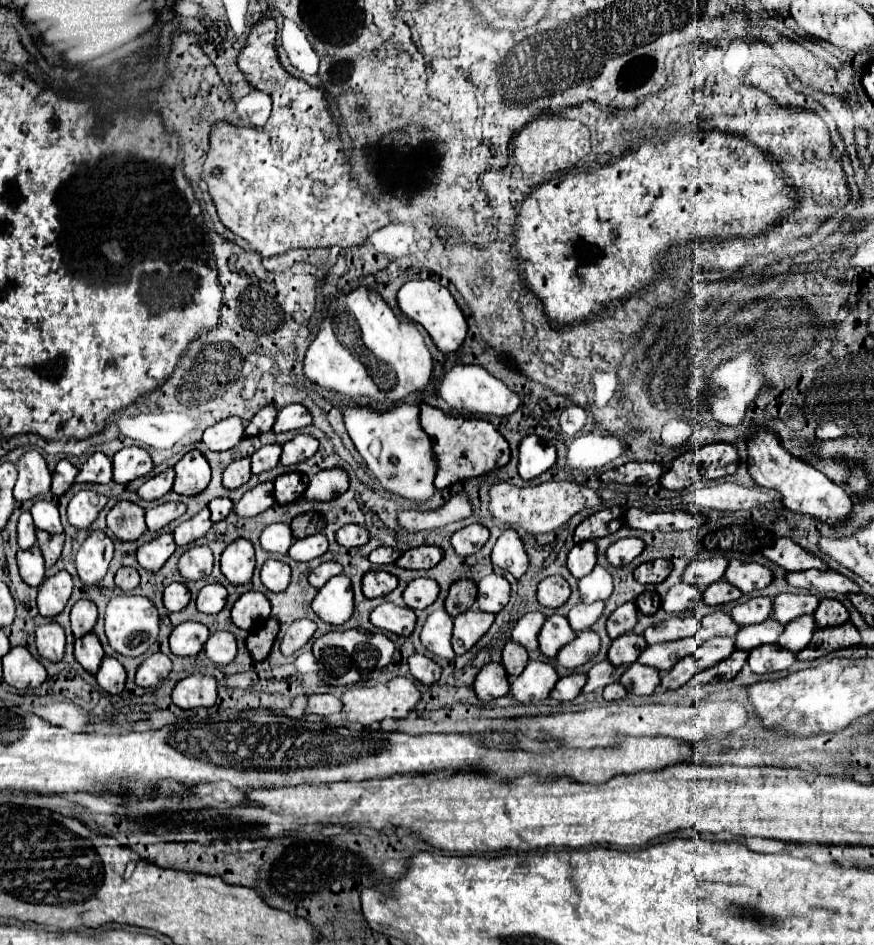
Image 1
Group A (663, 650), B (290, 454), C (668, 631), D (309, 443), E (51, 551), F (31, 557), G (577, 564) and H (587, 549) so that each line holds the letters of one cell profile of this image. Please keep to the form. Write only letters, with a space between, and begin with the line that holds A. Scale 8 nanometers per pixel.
A
B D
C
E
F
G H

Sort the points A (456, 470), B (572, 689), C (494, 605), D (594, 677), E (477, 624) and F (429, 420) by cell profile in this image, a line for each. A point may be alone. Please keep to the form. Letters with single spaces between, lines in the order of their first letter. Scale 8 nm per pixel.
A F
B
C
D
E

